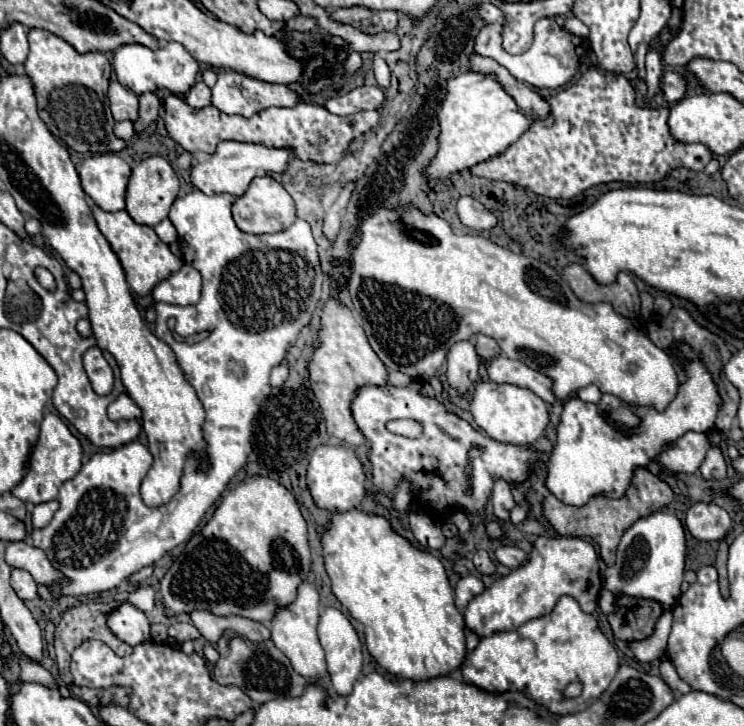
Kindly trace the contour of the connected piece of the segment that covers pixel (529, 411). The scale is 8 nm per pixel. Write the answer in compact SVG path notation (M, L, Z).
M485 381L475 385L475 395L471 399L471 413L477 425L495 441L511 443L511 445L533 445L549 425L549 405L537 397L533 391L515 387L515 385L499 385L493 381Z

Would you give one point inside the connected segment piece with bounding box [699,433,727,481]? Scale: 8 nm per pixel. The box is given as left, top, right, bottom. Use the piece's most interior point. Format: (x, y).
(714, 468)

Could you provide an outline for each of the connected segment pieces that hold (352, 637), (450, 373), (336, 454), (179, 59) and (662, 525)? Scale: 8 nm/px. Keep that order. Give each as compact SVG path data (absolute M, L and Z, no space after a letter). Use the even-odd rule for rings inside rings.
M325 607L321 611L321 617L319 617L319 627L317 627L317 633L319 633L319 641L321 641L321 647L325 651L325 661L327 661L327 673L331 677L331 683L333 683L333 691L337 695L347 695L351 693L353 689L353 683L357 681L359 673L361 673L361 665L363 665L363 647L361 647L361 641L359 641L359 635L355 631L355 627L351 625L351 621L335 607Z
M471 341L455 343L447 353L447 393L453 399L461 399L473 387L479 373L477 353Z
M319 445L307 469L307 485L315 499L315 505L329 511L349 511L353 507L359 507L365 495L365 479L365 471L355 449L345 445Z
M163 43L161 49L151 51L145 45L123 45L115 51L113 69L117 73L117 81L131 89L135 95L147 91L171 91L171 93L187 93L197 79L199 63L185 51L179 43ZM195 75L195 77L193 77Z
M651 513L641 517L625 531L617 549L617 561L603 575L603 587L615 595L631 595L641 599L659 601L671 609L679 599L679 587L685 569L685 529L673 513Z

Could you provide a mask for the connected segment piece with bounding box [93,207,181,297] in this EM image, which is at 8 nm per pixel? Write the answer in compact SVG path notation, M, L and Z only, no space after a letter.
M93 207L93 215L95 215L99 231L105 235L105 239L111 243L111 249L117 253L117 257L125 269L129 287L137 295L141 295L141 297L151 295L151 289L155 289L155 285L159 281L167 279L171 273L177 273L181 269L181 261L171 253L169 245L163 243L149 225L135 223L125 209L109 213L99 207Z

